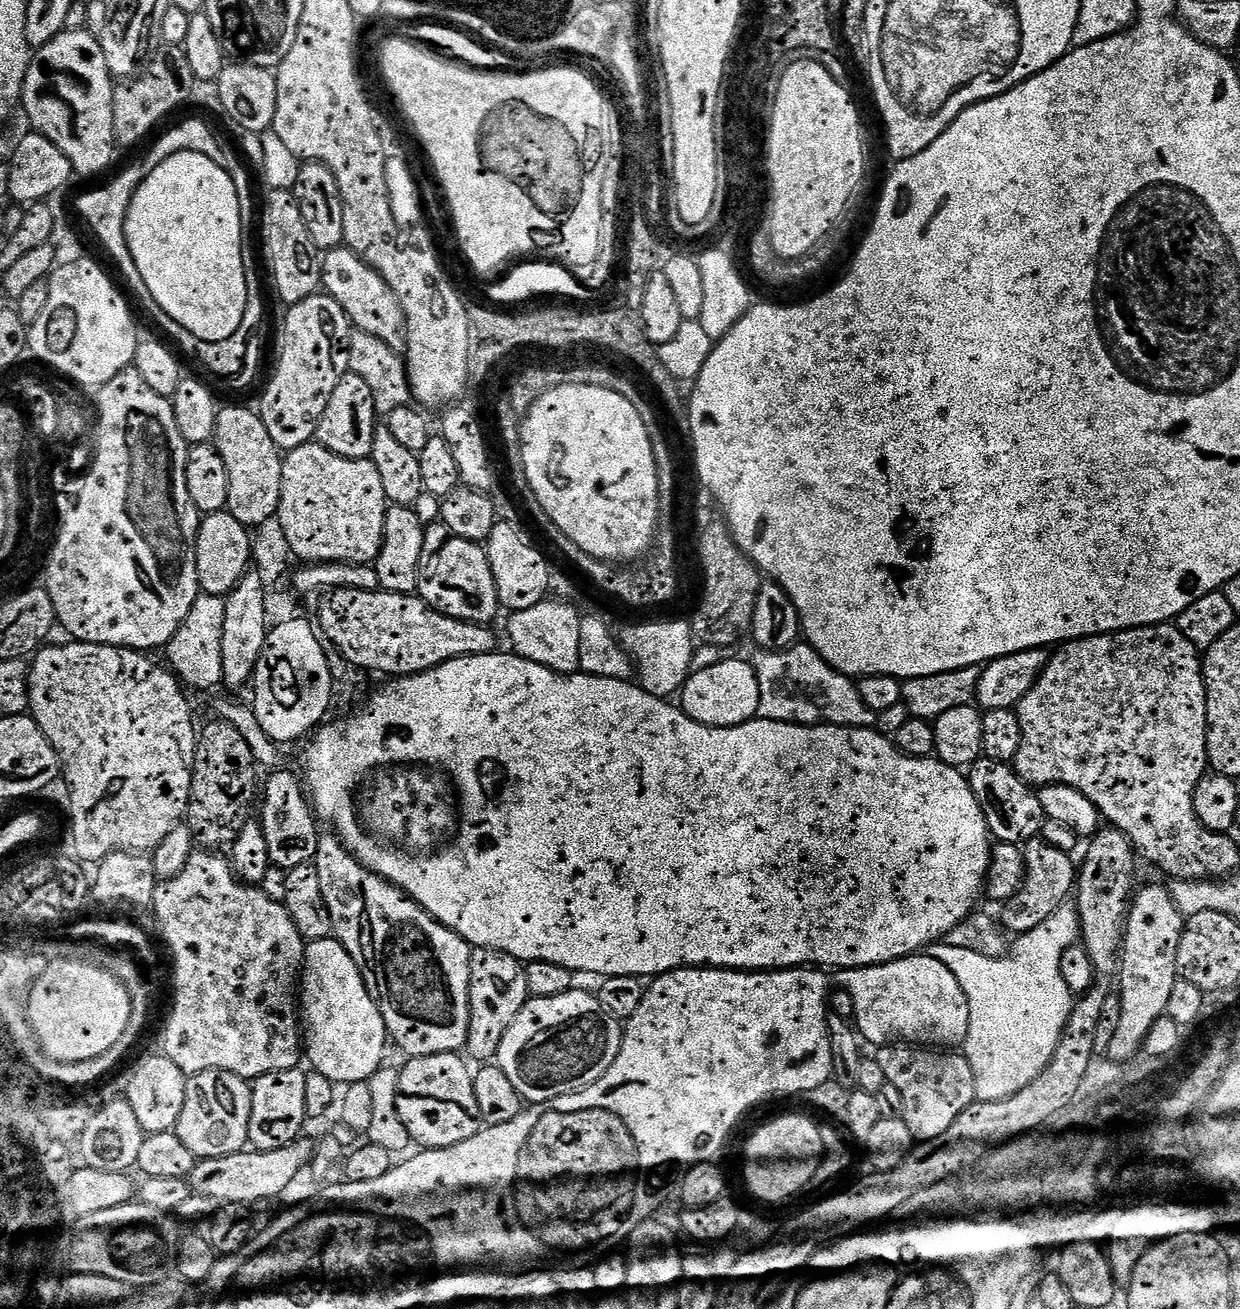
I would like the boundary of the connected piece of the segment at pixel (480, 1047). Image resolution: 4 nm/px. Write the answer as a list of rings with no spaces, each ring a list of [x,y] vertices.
[[[501,955],[500,976],[492,976],[488,968],[479,969],[478,974],[472,978],[472,1025],[468,1035],[467,1051],[472,1052],[471,1059],[476,1062],[488,1062],[493,1059],[502,1042],[502,1034],[518,1018],[518,1014],[524,1009],[530,997],[528,994],[528,982],[524,973],[525,965],[514,959],[513,956]]]

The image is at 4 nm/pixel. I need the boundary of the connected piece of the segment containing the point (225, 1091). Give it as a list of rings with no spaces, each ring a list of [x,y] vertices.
[[[211,1068],[187,1077],[188,1103],[176,1123],[175,1134],[197,1158],[219,1158],[245,1151],[252,1109],[252,1089],[241,1076]]]

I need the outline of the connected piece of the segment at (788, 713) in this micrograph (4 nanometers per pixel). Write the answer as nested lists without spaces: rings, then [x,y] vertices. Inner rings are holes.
[[[800,642],[785,651],[765,651],[754,660],[760,679],[759,715],[787,724],[843,724],[849,728],[875,725],[877,713],[860,697],[859,687],[849,677],[834,670],[807,643]]]

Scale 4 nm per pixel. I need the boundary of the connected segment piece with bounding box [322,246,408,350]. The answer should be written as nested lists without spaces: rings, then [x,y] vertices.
[[[347,246],[333,248],[323,259],[323,291],[332,296],[342,310],[346,310],[353,329],[378,338],[393,350],[403,349],[408,339],[408,319],[392,287]]]

